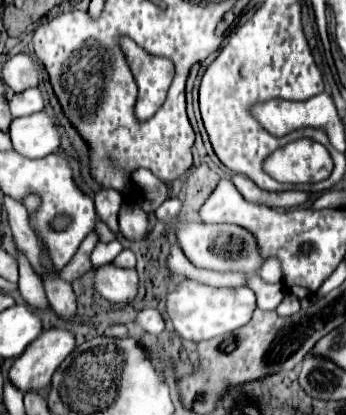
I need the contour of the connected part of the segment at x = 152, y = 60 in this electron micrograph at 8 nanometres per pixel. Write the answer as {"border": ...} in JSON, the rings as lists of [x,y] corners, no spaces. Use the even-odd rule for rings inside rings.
{"border":[[[118,37],[118,47],[124,53],[138,85],[138,99],[134,105],[136,119],[146,121],[164,103],[174,77],[174,65],[164,57],[148,55],[128,37]]]}

